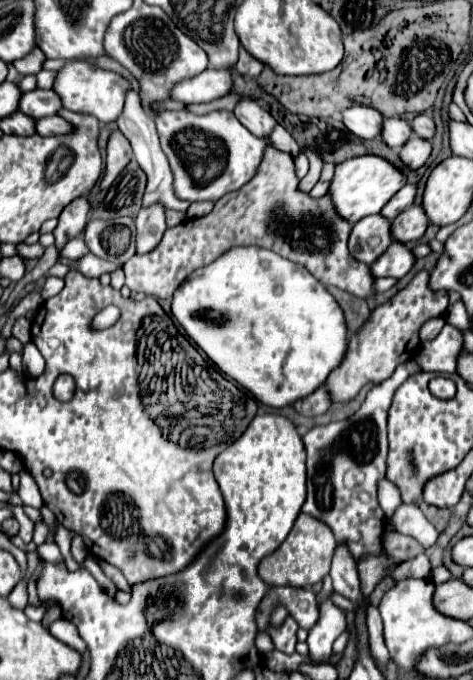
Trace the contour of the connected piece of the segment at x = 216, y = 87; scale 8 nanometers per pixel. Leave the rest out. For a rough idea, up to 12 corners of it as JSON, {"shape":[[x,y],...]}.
{"shape":[[207,68],[181,80],[169,96],[183,104],[231,92],[229,70]]}

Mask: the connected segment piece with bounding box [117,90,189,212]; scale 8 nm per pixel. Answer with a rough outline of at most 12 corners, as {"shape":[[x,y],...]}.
{"shape":[[135,90],[117,126],[129,138],[147,190],[143,206],[187,212],[157,142],[155,122]]}

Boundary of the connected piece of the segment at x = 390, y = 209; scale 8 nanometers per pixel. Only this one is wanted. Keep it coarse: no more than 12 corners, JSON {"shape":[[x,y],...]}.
{"shape":[[405,184],[381,210],[393,220],[413,204],[417,186]]}

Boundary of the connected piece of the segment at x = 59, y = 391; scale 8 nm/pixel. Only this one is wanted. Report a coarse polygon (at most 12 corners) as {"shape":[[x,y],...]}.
{"shape":[[69,376],[55,382],[55,398],[69,400],[75,382]]}

